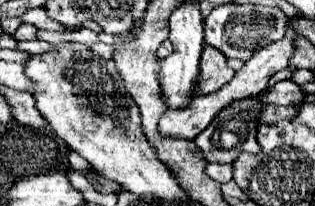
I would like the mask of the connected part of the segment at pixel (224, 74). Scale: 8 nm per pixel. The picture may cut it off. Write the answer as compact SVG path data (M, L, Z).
M206 46L200 56L200 82L196 82L196 96L206 96L224 86L232 78L234 70L226 66L224 54Z

